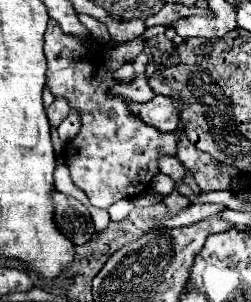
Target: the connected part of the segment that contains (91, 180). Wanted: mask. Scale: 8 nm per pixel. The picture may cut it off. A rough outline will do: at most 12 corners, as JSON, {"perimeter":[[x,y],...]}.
{"perimeter":[[52,18],[46,86],[80,114],[66,150],[96,208],[148,192],[176,134],[144,124],[132,64],[100,68]]}

